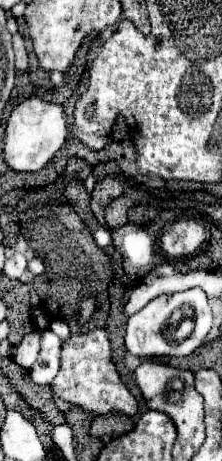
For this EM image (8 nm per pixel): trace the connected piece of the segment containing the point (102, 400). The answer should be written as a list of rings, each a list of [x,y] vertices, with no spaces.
[[[90,329],[86,333],[70,333],[66,341],[62,341],[60,353],[60,371],[50,383],[50,389],[62,401],[68,401],[74,407],[80,407],[94,417],[106,415],[110,411],[120,411],[126,415],[136,415],[138,401],[130,393],[130,389],[122,383],[112,355],[110,355],[110,339],[106,329]]]

